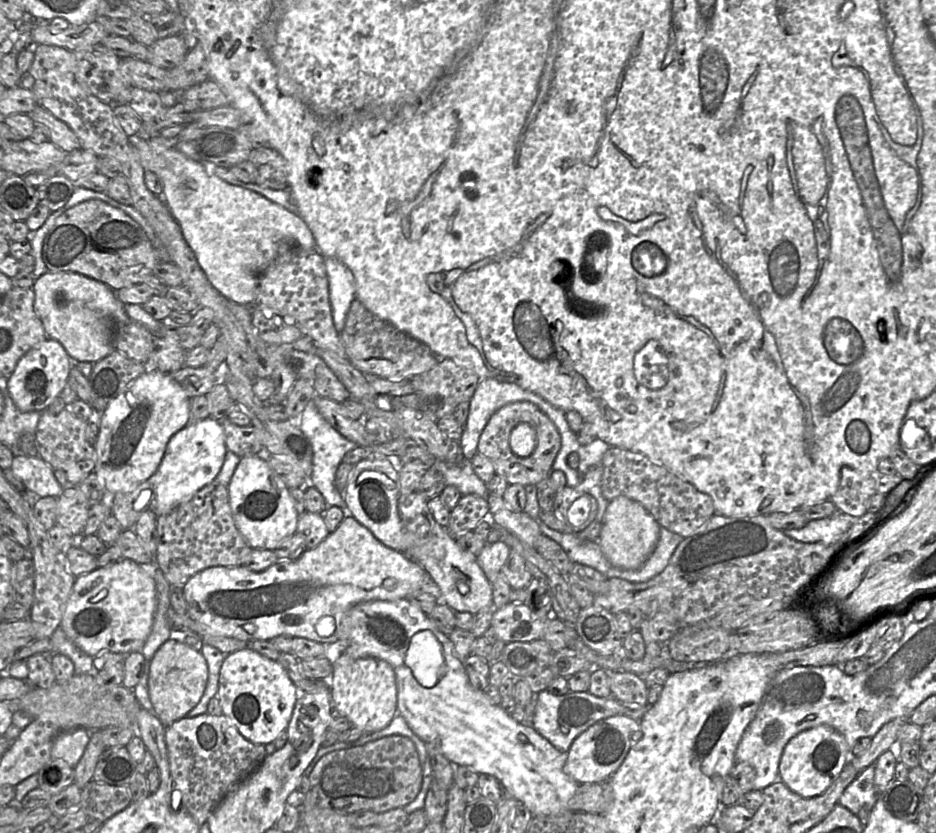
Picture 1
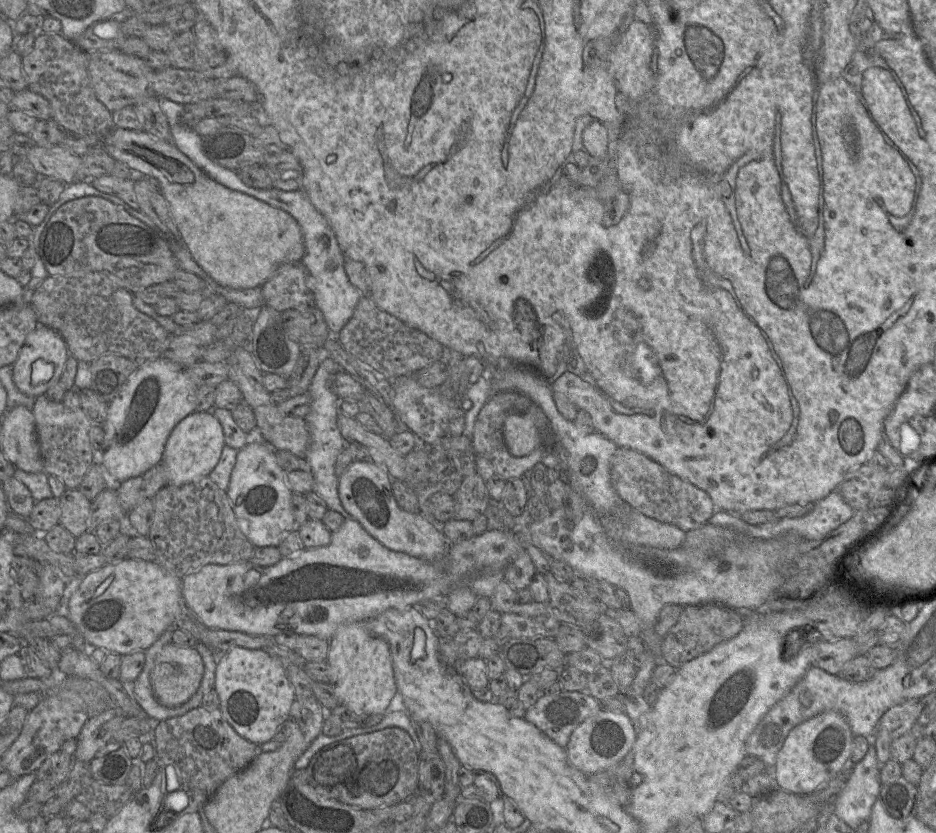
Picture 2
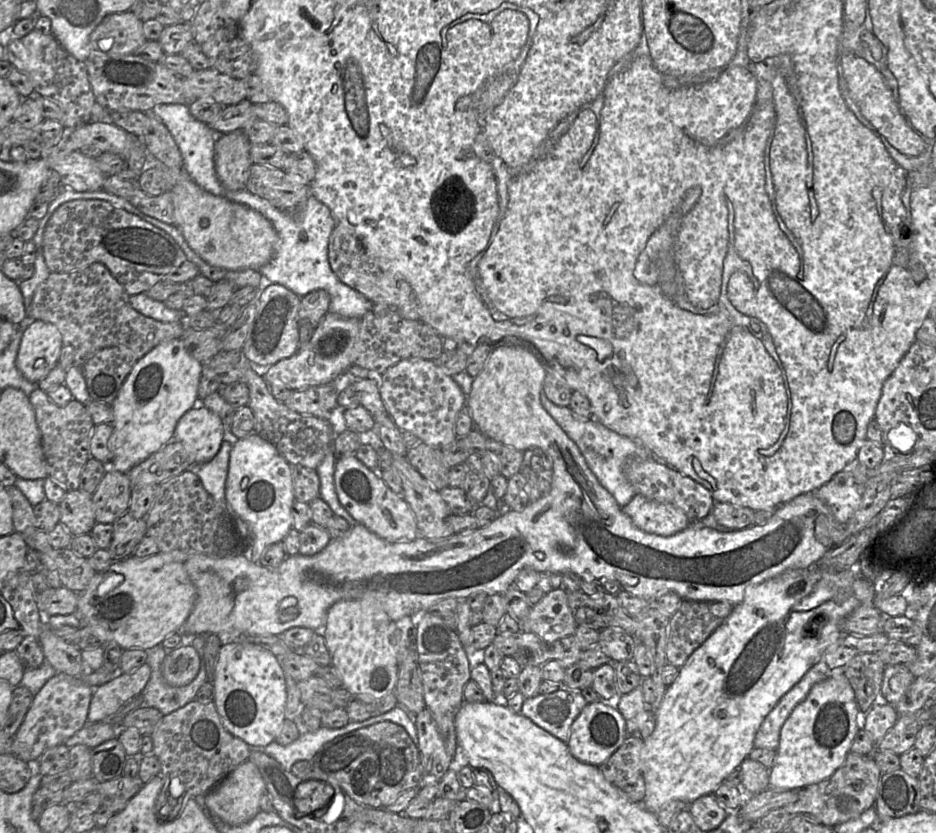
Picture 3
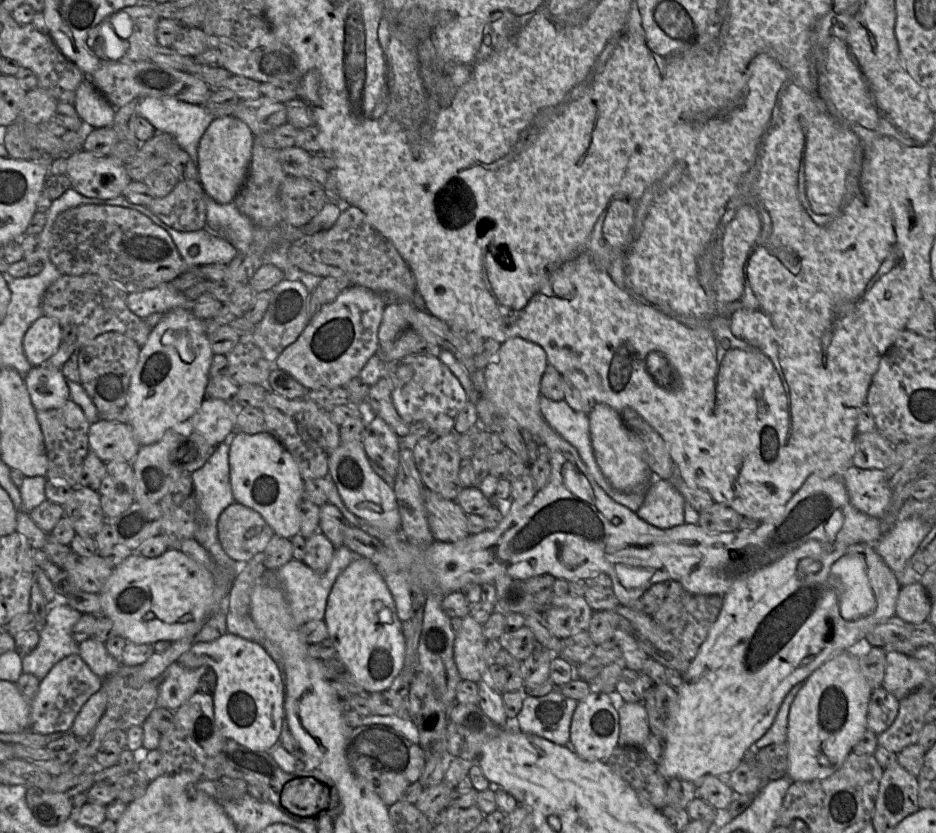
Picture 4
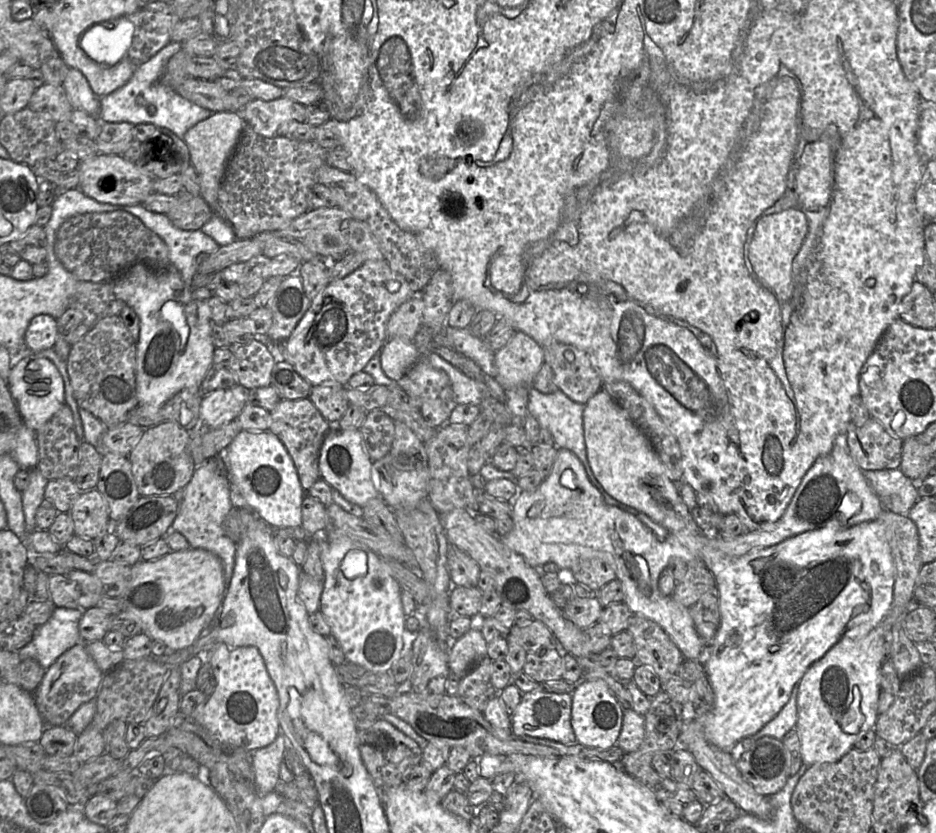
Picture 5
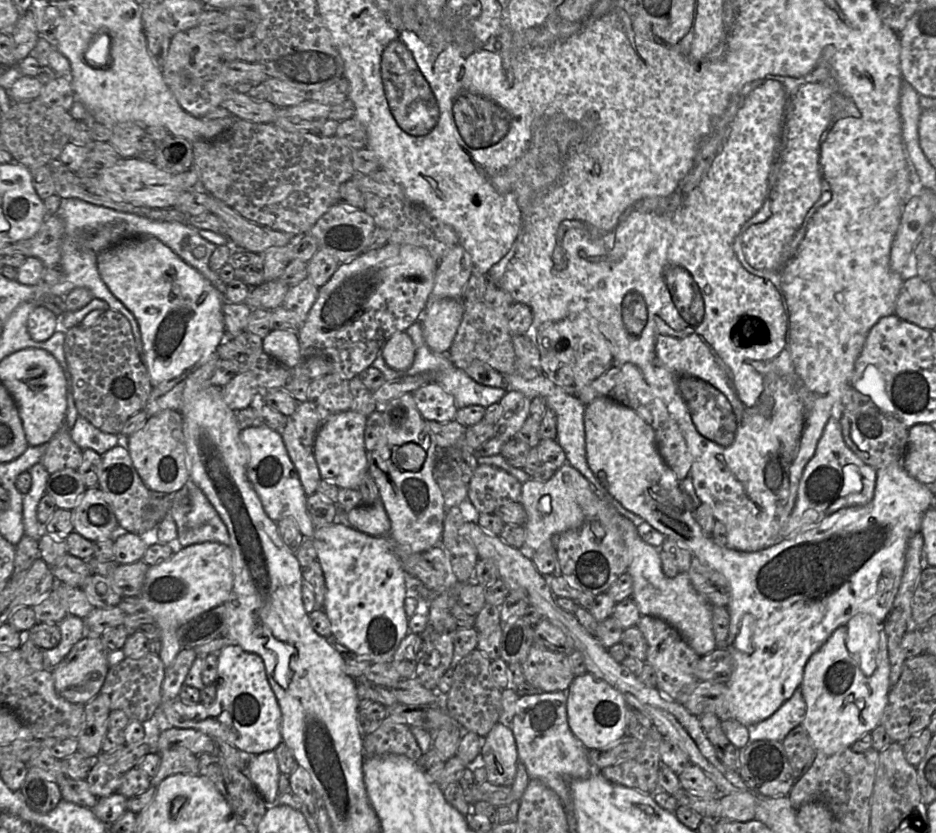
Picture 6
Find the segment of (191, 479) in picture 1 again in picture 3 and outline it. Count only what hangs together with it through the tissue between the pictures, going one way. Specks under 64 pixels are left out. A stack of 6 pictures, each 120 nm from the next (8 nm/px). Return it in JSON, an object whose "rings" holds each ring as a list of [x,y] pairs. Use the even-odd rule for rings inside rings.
{"rings":[[[198,403],[178,421],[174,439],[185,448],[190,464],[200,465],[216,456],[225,440],[220,417]]]}

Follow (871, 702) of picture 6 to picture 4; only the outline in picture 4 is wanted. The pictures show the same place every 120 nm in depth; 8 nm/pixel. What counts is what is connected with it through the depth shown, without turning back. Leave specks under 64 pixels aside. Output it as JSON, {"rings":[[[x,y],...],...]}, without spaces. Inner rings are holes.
{"rings":[[[843,651],[816,669],[804,682],[796,694],[788,715],[789,768],[787,775],[792,781],[813,781],[824,779],[837,771],[854,744],[867,730],[867,710],[872,689],[865,679],[859,659]]]}

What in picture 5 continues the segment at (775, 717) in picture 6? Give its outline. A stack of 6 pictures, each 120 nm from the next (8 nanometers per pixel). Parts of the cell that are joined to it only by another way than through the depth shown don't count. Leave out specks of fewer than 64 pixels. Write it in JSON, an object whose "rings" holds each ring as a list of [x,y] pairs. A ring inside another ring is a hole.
{"rings":[[[799,682],[793,687],[789,700],[780,712],[756,734],[750,736],[752,742],[765,736],[782,740],[786,733],[796,727],[798,691]]]}

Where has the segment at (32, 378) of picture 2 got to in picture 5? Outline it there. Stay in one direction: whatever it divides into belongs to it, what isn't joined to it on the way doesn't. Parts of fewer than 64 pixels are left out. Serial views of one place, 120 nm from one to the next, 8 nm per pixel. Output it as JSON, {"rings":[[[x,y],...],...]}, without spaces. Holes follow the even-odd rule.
{"rings":[[[38,314],[30,321],[24,343],[33,352],[53,348],[58,336],[57,319],[48,314]]]}

